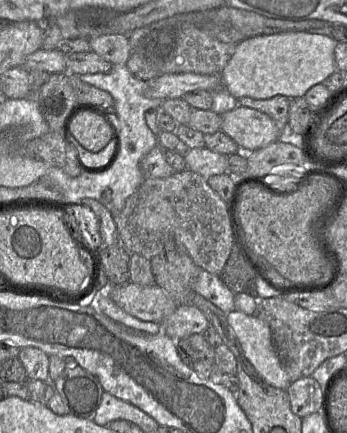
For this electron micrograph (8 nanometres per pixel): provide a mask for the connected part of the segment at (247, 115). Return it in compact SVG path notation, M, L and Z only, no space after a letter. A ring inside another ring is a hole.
M239 104L221 114L221 119L221 130L245 153L266 147L284 135L270 116Z

